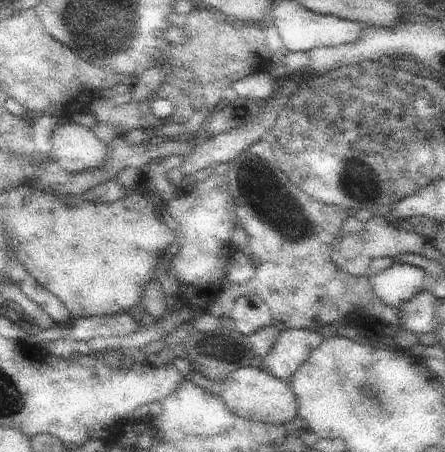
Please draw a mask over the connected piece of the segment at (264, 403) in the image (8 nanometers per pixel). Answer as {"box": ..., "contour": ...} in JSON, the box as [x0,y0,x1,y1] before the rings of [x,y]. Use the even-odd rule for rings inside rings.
{"box":[220,365,299,425],"contour":[[[249,365],[236,369],[228,376],[221,390],[220,396],[230,412],[241,418],[263,424],[284,425],[299,416],[298,398],[290,381],[280,380],[262,368]]]}

